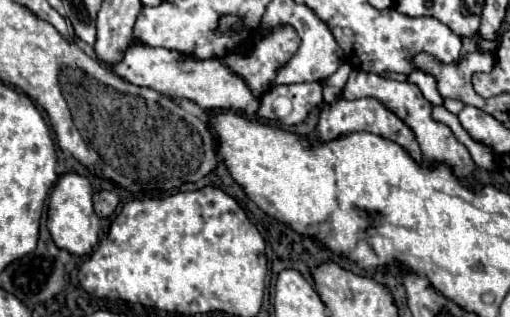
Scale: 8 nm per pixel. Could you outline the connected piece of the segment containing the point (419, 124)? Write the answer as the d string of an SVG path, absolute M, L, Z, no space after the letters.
M353 69L347 83L345 83L345 89L343 89L343 97L345 99L361 99L361 97L373 97L373 99L379 99L383 105L387 105L399 119L403 119L415 133L419 145L421 145L421 151L423 151L423 157L433 163L433 161L443 161L447 163L467 185L473 183L473 159L469 155L469 151L455 139L455 135L451 133L451 129L443 123L437 123L433 121L431 117L431 109L433 105L423 97L423 93L419 91L417 85L413 83L399 83L399 81L393 81L393 79L385 79L381 75L375 75L375 73L367 73L367 71L361 71L361 69Z

